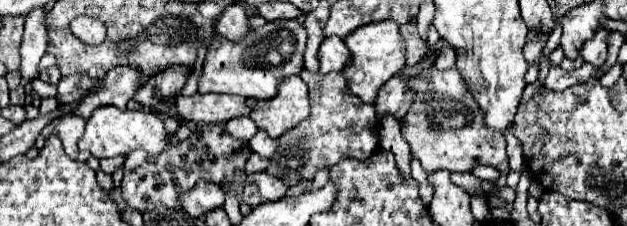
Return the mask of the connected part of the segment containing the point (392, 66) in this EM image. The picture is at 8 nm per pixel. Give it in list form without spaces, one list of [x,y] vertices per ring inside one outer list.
[[[392,20],[366,24],[366,26],[354,30],[350,36],[346,36],[344,42],[352,54],[352,64],[344,70],[344,78],[350,86],[350,90],[362,102],[372,104],[378,96],[378,90],[386,84],[386,80],[392,78],[396,72],[400,72],[406,66],[406,46],[404,46],[404,38],[400,34],[400,26]]]

